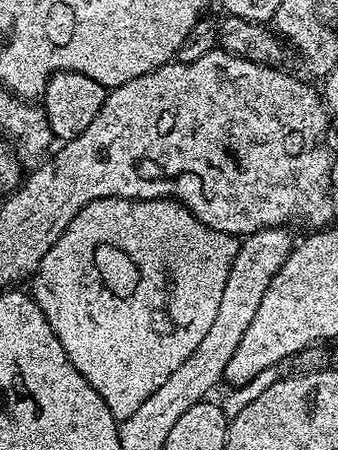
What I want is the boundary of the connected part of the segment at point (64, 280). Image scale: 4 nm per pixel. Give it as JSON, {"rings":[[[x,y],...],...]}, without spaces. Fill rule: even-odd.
{"rings":[[[175,199],[97,201],[83,207],[62,237],[54,241],[43,267],[30,280],[30,294],[62,341],[74,369],[106,401],[113,417],[122,421],[163,385],[206,337],[239,248],[237,236],[202,225]]]}

